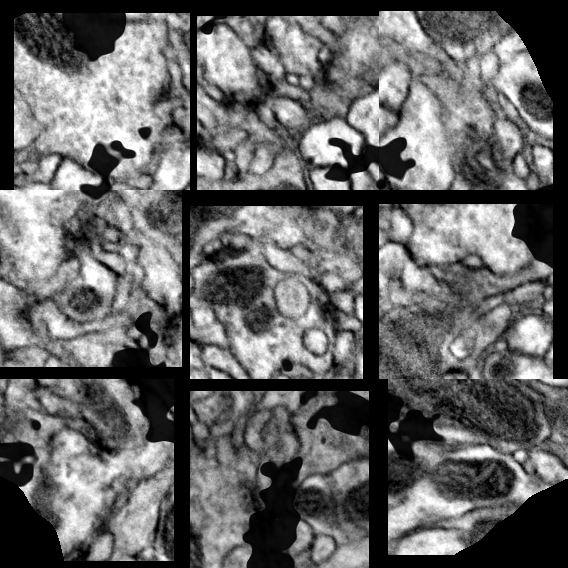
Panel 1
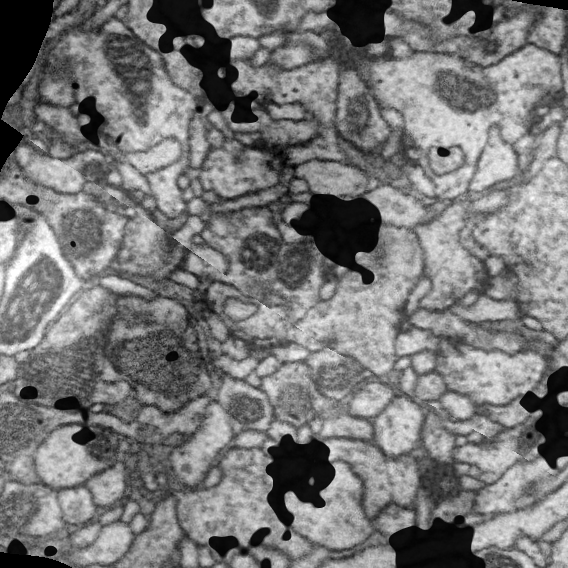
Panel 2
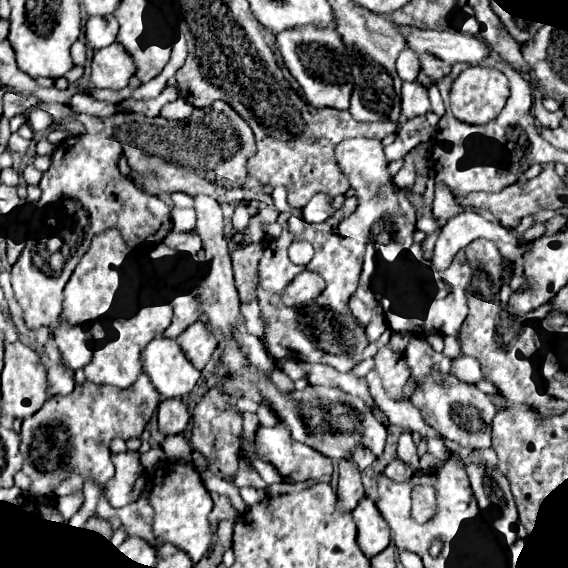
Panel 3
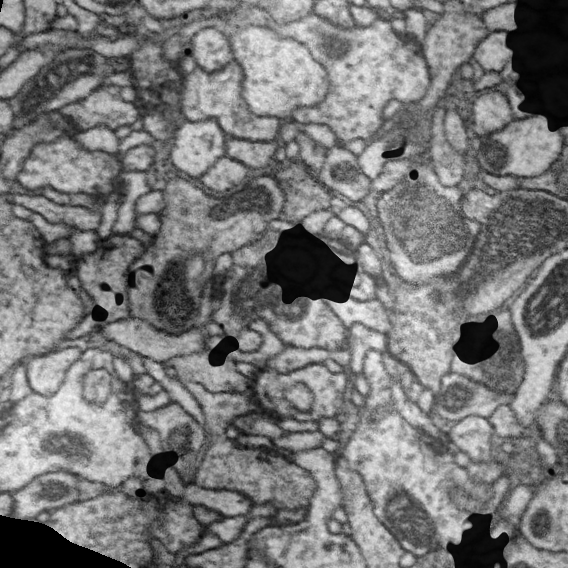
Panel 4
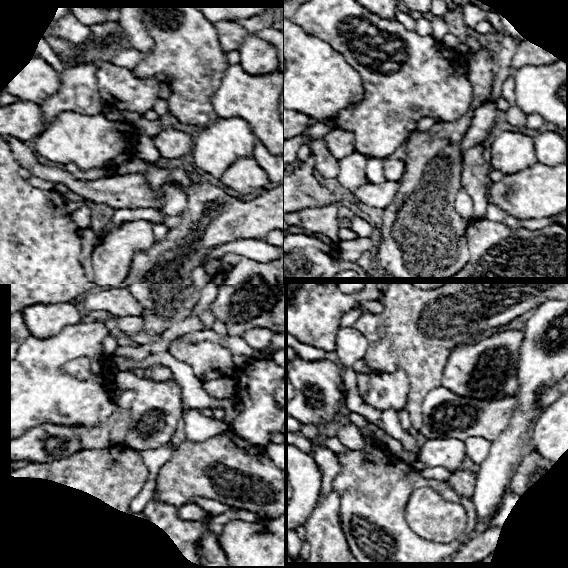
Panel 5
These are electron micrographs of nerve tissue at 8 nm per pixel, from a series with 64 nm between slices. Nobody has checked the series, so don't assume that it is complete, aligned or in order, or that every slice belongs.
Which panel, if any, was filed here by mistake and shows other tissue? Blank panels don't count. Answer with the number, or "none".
none

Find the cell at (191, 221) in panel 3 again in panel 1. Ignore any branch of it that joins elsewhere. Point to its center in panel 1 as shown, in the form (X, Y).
(410, 278)

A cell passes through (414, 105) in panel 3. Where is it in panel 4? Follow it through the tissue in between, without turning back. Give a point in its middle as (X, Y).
(472, 436)

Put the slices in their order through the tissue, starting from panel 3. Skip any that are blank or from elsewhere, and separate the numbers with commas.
3, 5, 1, 4, 2

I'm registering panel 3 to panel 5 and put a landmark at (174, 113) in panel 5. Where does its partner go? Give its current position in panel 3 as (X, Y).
(141, 425)

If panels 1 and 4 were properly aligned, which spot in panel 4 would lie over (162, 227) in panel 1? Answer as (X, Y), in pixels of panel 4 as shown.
(173, 338)

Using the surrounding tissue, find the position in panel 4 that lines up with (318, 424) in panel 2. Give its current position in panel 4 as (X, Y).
(277, 153)

